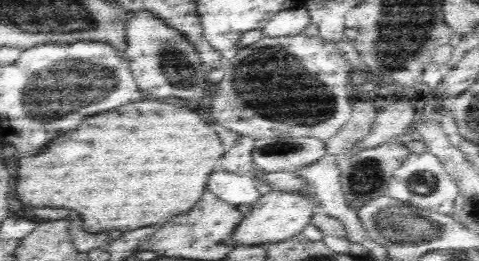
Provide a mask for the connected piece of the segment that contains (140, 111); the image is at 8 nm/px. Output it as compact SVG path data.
M132 101L132 105L124 105L118 111L110 111L110 113L100 113L94 117L88 117L82 127L78 131L72 131L64 137L60 137L54 147L40 155L38 159L30 159L30 161L22 161L20 169L18 169L18 197L22 203L26 205L34 205L34 207L64 207L64 209L74 209L82 215L84 219L84 227L88 233L104 233L104 231L132 231L132 229L140 229L140 227L154 227L154 225L164 225L170 219L174 219L176 215L184 215L188 213L202 197L202 193L206 191L206 183L210 179L210 175L214 173L214 167L218 163L218 159L225 155L222 149L222 141L218 137L218 133L212 129L212 125L208 125L196 111L190 111L188 107L178 107L172 105L174 101L164 102L166 105L156 105L156 101Z

